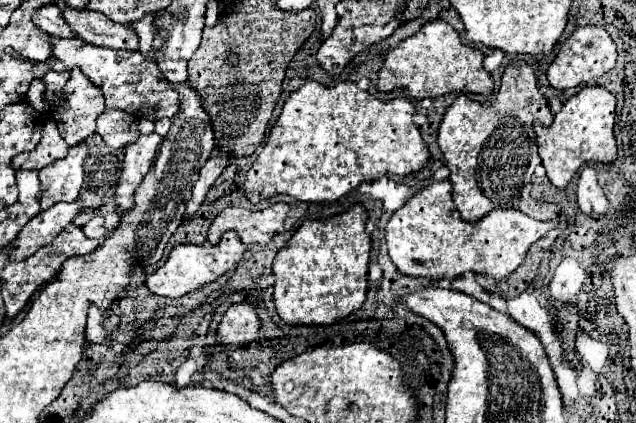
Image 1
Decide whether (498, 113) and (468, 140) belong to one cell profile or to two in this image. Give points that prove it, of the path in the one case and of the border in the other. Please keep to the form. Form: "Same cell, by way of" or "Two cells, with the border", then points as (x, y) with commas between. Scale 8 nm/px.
Same cell, by way of (487, 132)

